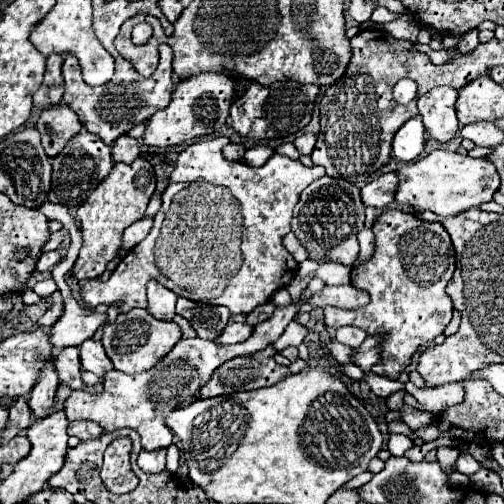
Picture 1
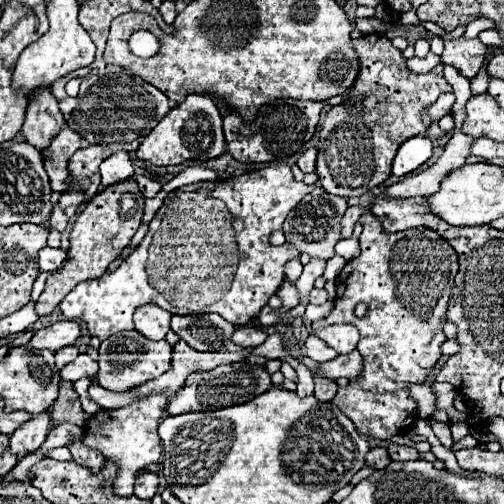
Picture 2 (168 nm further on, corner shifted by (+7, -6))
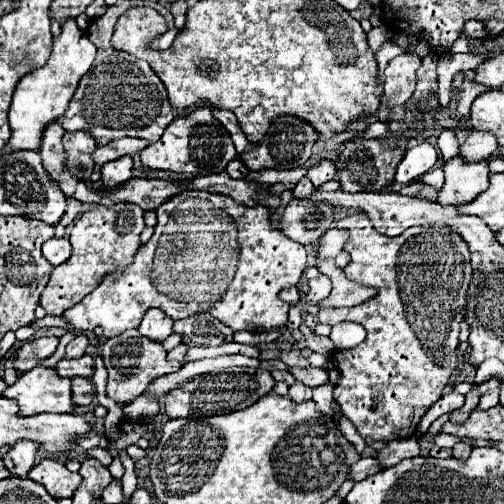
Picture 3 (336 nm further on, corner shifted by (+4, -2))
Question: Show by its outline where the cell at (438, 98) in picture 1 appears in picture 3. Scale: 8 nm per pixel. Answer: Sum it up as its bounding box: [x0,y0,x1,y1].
[437,53,489,109]

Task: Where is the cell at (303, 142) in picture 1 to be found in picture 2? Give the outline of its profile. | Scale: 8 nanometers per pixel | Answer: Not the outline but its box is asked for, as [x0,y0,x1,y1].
[298,149,316,173]

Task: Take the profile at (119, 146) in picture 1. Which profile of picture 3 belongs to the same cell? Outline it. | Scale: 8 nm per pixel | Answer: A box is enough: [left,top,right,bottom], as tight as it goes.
[101,157,133,187]

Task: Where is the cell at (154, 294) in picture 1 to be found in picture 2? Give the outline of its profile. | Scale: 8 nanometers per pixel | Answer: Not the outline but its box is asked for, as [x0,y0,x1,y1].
[134,303,170,341]

